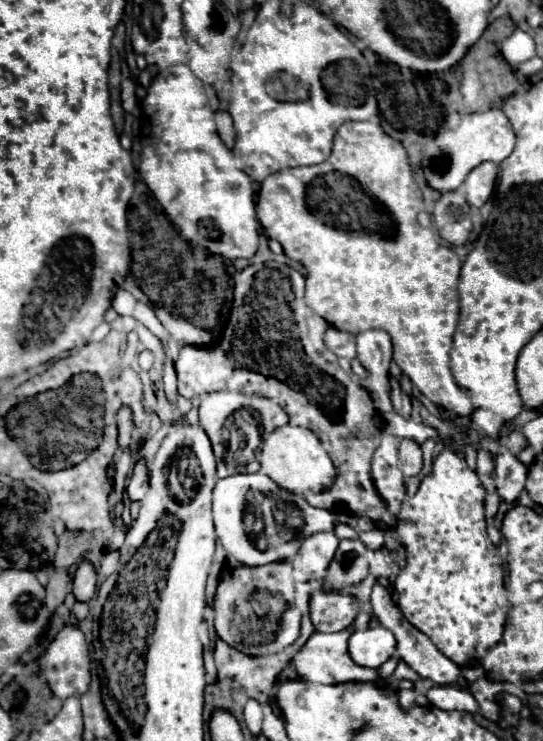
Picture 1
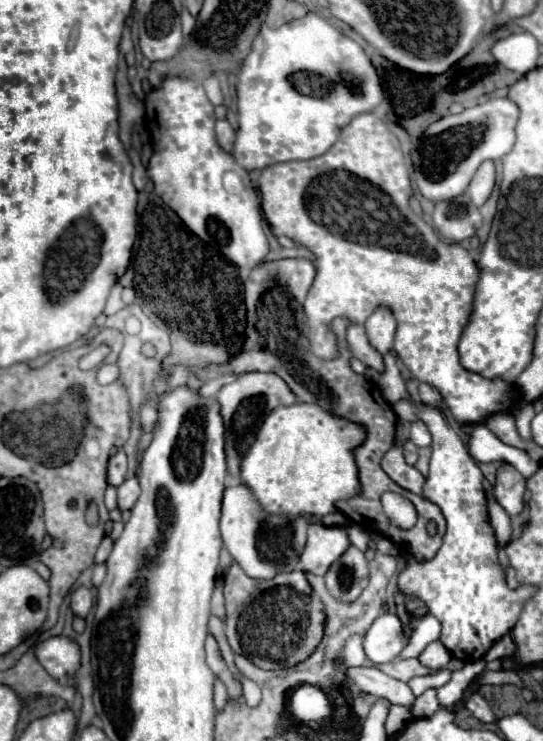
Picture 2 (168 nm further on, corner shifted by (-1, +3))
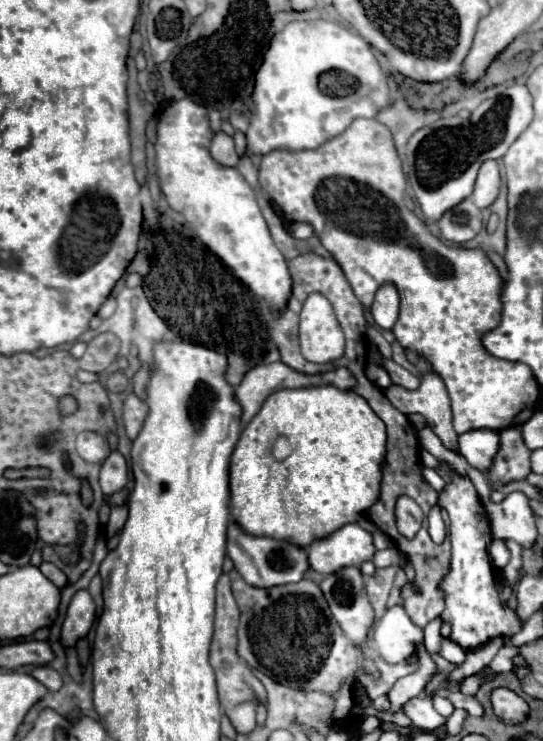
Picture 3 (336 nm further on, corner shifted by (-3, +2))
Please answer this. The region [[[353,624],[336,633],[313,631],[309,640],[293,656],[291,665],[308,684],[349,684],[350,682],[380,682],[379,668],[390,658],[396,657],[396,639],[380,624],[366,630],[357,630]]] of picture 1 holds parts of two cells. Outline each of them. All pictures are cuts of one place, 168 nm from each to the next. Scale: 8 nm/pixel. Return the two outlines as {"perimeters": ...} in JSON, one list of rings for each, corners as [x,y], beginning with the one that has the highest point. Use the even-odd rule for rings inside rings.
{"perimeters":[[[[353,624],[336,633],[324,633],[313,631],[309,640],[293,656],[291,665],[297,674],[308,684],[349,684],[350,682],[380,682],[379,673],[370,668],[364,668],[355,664],[348,653],[348,640],[352,633],[357,630],[358,624]]],[[[380,624],[366,630],[355,630],[347,645],[355,664],[377,672],[390,656],[396,657],[396,639]]]]}

